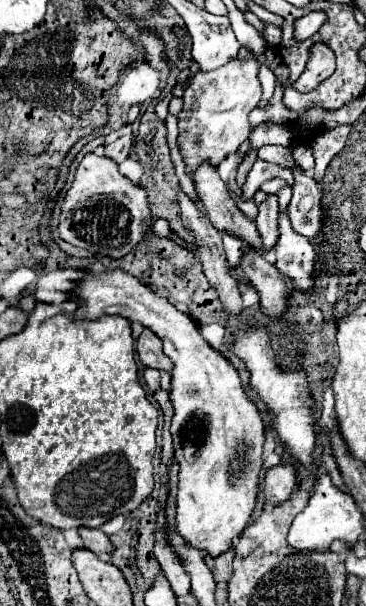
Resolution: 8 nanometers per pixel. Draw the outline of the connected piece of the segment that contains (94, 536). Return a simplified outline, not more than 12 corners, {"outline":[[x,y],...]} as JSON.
{"outline":[[79,527],[85,549],[109,555],[113,545],[99,529]]}

